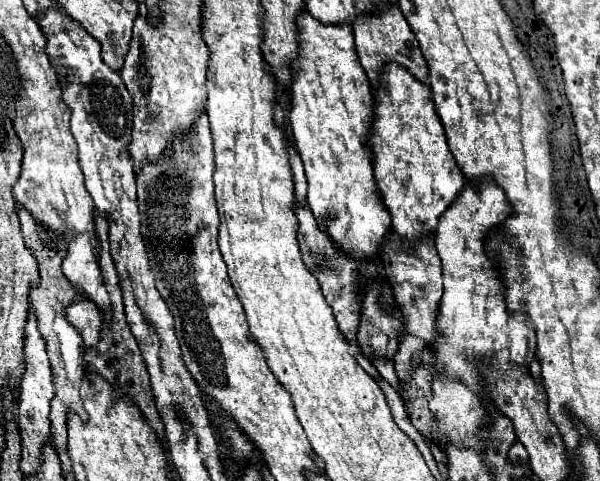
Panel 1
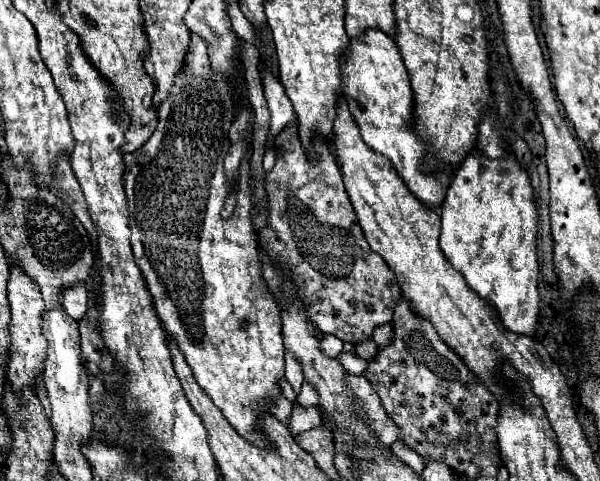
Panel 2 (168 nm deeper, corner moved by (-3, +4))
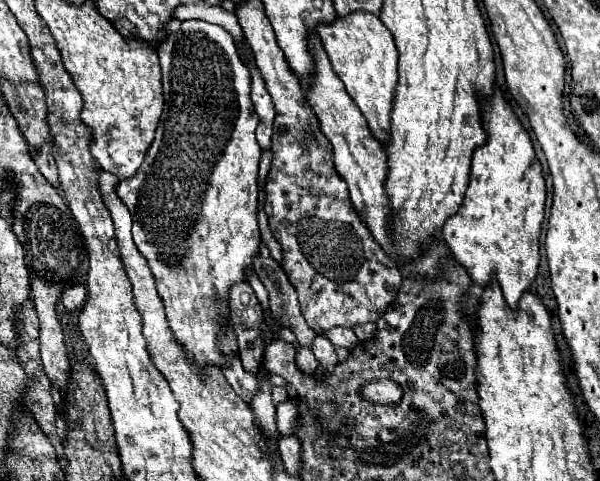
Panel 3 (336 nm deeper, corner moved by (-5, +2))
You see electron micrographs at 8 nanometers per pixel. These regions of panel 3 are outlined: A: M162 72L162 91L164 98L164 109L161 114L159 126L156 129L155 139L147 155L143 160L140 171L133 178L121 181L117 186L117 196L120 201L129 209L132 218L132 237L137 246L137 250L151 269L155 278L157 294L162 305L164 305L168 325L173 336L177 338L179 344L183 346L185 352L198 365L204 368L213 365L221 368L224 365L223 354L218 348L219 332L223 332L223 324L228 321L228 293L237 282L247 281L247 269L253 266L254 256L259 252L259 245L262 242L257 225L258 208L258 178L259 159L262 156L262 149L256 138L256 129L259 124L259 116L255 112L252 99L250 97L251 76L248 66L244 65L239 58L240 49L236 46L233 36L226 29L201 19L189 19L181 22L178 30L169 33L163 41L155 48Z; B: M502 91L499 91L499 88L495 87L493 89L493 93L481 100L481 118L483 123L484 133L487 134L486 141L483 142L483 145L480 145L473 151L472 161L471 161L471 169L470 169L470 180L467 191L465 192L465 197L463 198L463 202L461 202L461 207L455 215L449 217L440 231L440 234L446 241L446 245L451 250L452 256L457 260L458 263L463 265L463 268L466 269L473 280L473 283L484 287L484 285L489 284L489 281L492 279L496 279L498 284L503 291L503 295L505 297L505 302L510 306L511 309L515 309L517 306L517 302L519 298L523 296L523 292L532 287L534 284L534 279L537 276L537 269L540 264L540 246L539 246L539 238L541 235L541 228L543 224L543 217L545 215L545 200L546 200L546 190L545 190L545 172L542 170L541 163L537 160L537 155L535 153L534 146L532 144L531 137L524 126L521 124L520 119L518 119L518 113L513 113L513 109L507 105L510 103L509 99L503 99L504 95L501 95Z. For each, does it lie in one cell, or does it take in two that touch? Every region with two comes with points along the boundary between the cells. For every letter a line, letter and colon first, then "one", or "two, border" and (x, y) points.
A: one
B: one

